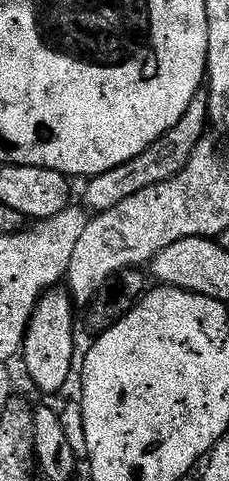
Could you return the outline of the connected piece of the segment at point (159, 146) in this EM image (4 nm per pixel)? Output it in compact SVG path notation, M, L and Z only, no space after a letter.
M202 91L192 99L188 111L180 115L180 123L176 123L176 127L156 139L156 143L152 143L140 155L136 155L136 159L120 163L120 167L112 167L112 171L104 171L98 177L89 178L85 182L85 208L95 214L103 213L116 207L116 203L124 203L124 199L132 199L132 195L140 195L140 191L164 183L184 171L188 159L192 159L192 151L196 151L198 144L207 136L209 119L210 95L209 92Z

